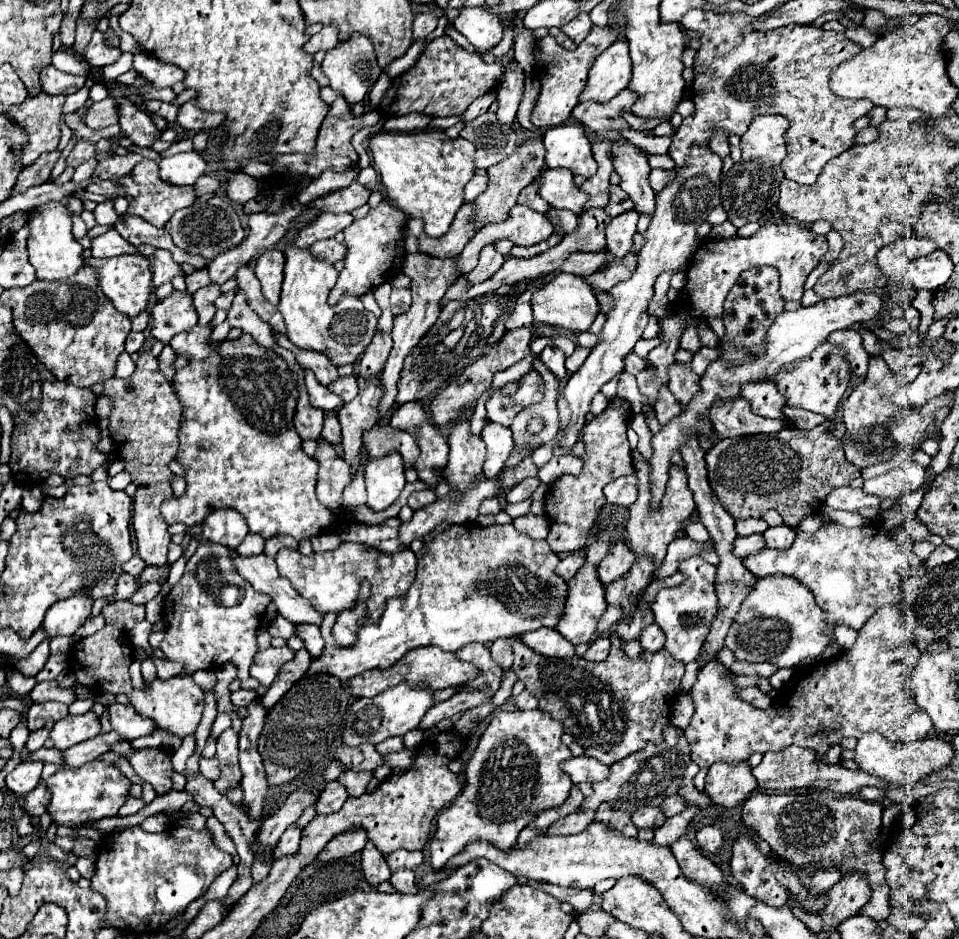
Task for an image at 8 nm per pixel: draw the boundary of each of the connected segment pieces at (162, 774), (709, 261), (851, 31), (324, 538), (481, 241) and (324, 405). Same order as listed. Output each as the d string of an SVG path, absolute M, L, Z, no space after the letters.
M128 741L116 743L110 751L124 755L128 759L128 763L134 767L134 771L144 781L148 781L156 789L156 793L162 795L172 789L172 779L170 779L172 757L170 757L170 753L166 753L162 749L150 749L150 747L134 751Z
M764 225L764 227L758 229L756 235L748 237L748 239L744 239L744 237L730 237L730 239L712 239L712 243L710 241L708 243L700 243L700 247L692 255L692 263L690 263L690 267L686 271L688 281L686 281L686 287L682 291L682 295L684 295L682 303L680 303L680 307L676 307L676 313L686 319L686 329L680 335L680 347L690 351L690 353L696 353L696 351L700 351L704 347L702 341L700 341L698 331L700 331L700 327L708 325L712 319L722 317L722 313L724 313L724 309L722 309L724 299L726 299L728 291L732 289L732 285L736 283L736 279L740 277L742 271L746 271L750 267L758 267L758 265L774 265L780 271L780 295L782 295L782 299L784 301L790 301L790 299L792 301L800 301L800 297L804 293L806 277L818 265L820 257L826 251L828 251L826 239L822 235L812 233L804 225Z
M858 25L858 27L846 27L846 33L852 37L852 41L856 41L862 47L870 47L878 39L878 35L870 33L870 29L866 29L862 25Z
M320 533L311 539L314 553L323 553L336 549L343 541L338 534Z
M514 205L510 209L510 217L506 221L482 227L468 241L464 251L456 257L458 273L468 275L478 263L478 255L480 255L482 247L492 241L496 243L498 239L508 237L510 241L514 241L514 245L528 247L528 245L536 245L538 241L548 239L552 233L554 233L554 227L550 225L550 221L546 219L544 213L538 213L524 205Z
M306 371L306 377L304 377L304 383L306 383L306 389L308 389L308 395L310 395L310 405L312 407L318 407L326 413L332 413L332 411L338 411L342 407L342 399L338 395L334 395L328 387L320 385L314 377L312 371Z

